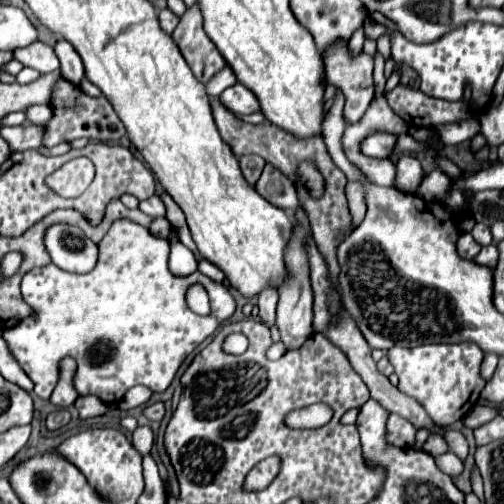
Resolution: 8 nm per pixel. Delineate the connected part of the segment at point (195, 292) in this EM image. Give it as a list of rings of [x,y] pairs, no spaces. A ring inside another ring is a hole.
[[[194,284],[187,290],[186,304],[199,315],[208,315],[211,312],[206,290],[200,284]]]

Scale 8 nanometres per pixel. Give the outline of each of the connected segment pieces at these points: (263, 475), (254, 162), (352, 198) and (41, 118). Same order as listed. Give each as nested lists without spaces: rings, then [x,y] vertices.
[[[268,457],[262,463],[258,463],[252,473],[248,473],[246,477],[246,489],[264,489],[268,487],[268,481],[272,481],[272,477],[278,473],[280,469],[280,459],[278,457]]]
[[[252,155],[252,157],[242,157],[242,159],[240,159],[240,169],[242,169],[244,179],[246,179],[250,185],[254,185],[254,183],[258,181],[262,169],[264,169],[264,161],[262,161],[260,157],[256,157],[256,155]]]
[[[348,183],[346,185],[346,199],[348,199],[348,209],[352,215],[352,227],[356,229],[364,215],[366,215],[366,193],[360,183]]]
[[[30,105],[26,109],[26,117],[28,117],[30,123],[40,125],[40,123],[46,123],[52,117],[52,109],[48,105]]]

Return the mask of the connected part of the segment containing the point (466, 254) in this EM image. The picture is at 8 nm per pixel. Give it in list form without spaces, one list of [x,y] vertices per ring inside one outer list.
[[[462,233],[458,237],[456,249],[458,249],[458,253],[460,253],[462,259],[474,259],[476,253],[480,251],[480,245],[476,245],[476,241],[470,237],[470,233]]]

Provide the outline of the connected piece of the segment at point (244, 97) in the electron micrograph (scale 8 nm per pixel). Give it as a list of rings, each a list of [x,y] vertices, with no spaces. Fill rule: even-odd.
[[[240,83],[228,87],[220,95],[220,103],[226,109],[230,109],[232,113],[236,113],[236,115],[248,115],[248,113],[260,111],[260,105],[258,105],[256,95],[250,89],[246,89],[244,85],[240,85]]]

